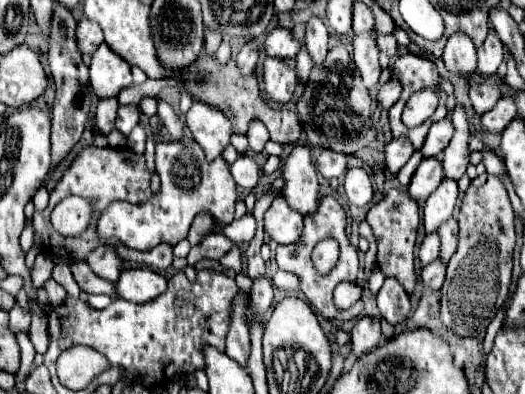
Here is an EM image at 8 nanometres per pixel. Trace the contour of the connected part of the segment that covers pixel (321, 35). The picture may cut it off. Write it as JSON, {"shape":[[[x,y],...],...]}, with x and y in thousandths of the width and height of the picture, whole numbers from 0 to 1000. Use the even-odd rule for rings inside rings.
{"shape":[[[594,41],[583,61],[583,117],[598,162],[610,162],[610,152],[617,152],[625,132],[625,96],[629,86],[621,76],[621,61],[606,41]]]}

